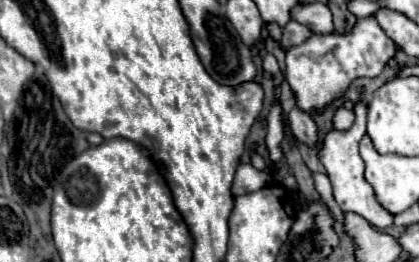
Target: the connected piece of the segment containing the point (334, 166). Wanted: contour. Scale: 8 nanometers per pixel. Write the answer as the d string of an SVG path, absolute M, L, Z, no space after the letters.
M363 100L354 104L354 113L356 115L356 121L347 132L337 132L337 130L329 130L323 140L319 142L317 146L317 156L321 160L321 164L325 166L327 170L327 176L331 180L331 186L333 186L333 194L335 194L335 200L337 204L341 206L341 210L345 212L357 212L361 216L365 216L371 226L383 230L387 226L393 224L393 214L385 212L385 208L381 208L381 204L377 204L375 196L373 196L373 188L369 188L369 184L365 184L365 178L363 178L363 170L365 170L365 164L359 156L359 140L361 136L365 134L365 120L367 120L367 104Z

